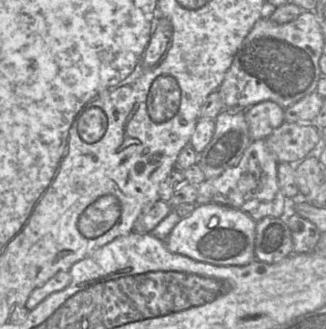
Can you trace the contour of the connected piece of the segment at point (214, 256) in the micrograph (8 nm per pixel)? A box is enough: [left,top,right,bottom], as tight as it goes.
[164,203,257,265]

